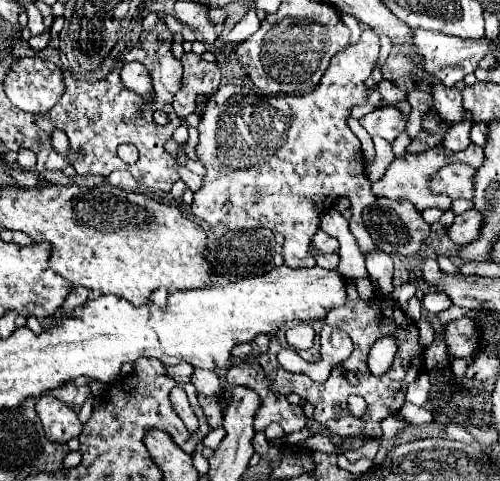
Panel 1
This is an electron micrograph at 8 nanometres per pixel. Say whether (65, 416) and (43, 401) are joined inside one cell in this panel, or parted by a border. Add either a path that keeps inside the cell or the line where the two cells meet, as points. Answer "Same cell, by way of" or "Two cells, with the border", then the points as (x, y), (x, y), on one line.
Same cell, by way of (61, 416)

